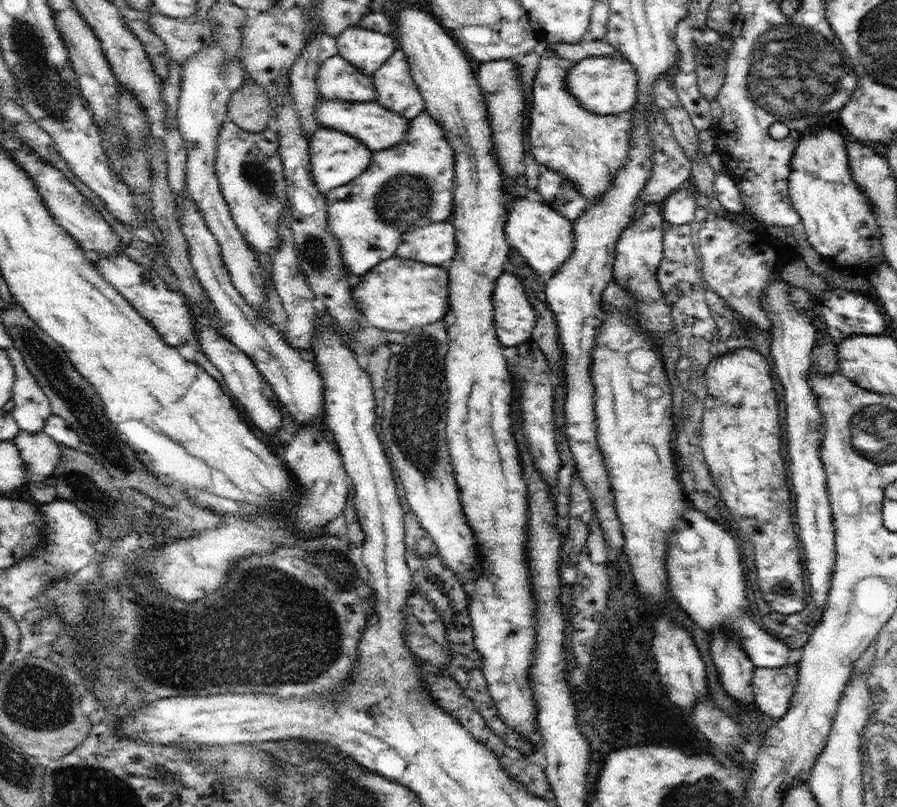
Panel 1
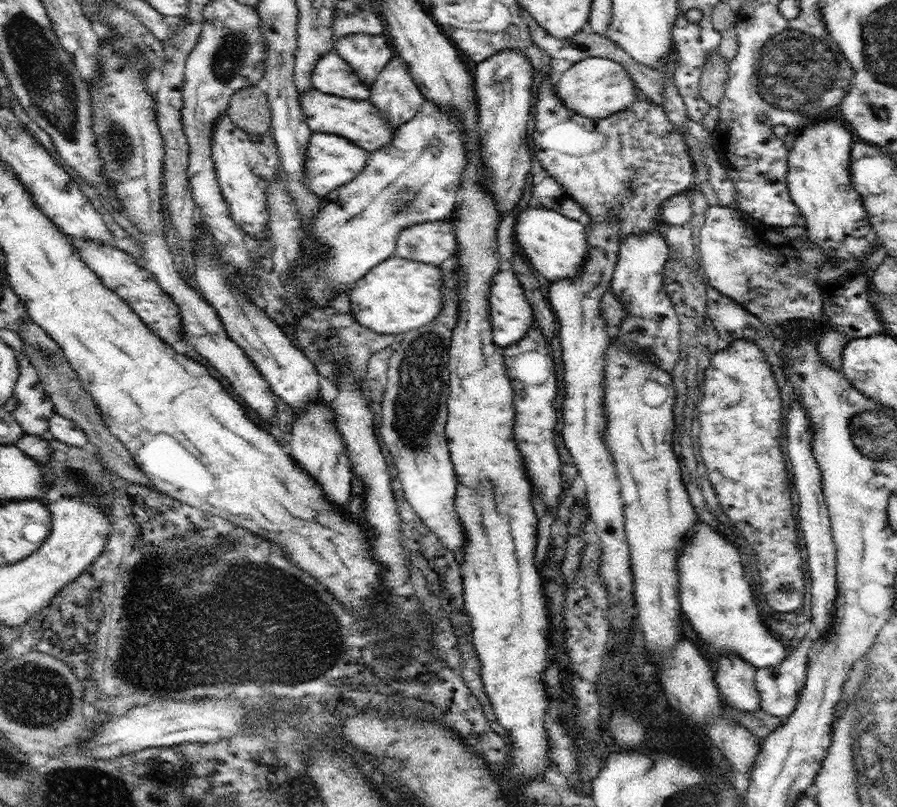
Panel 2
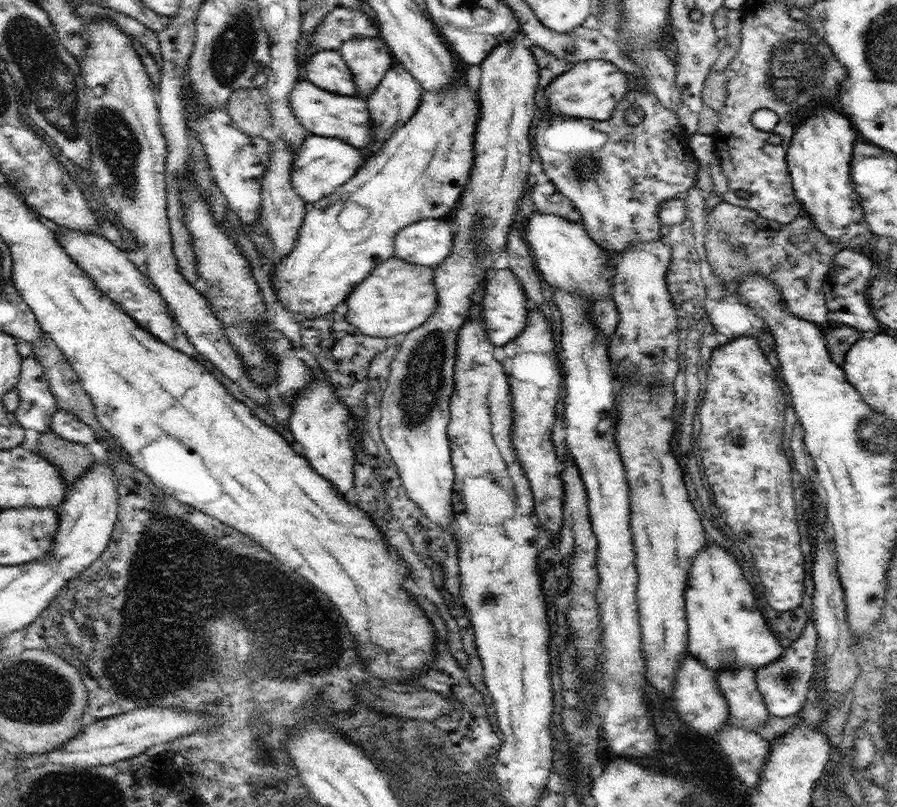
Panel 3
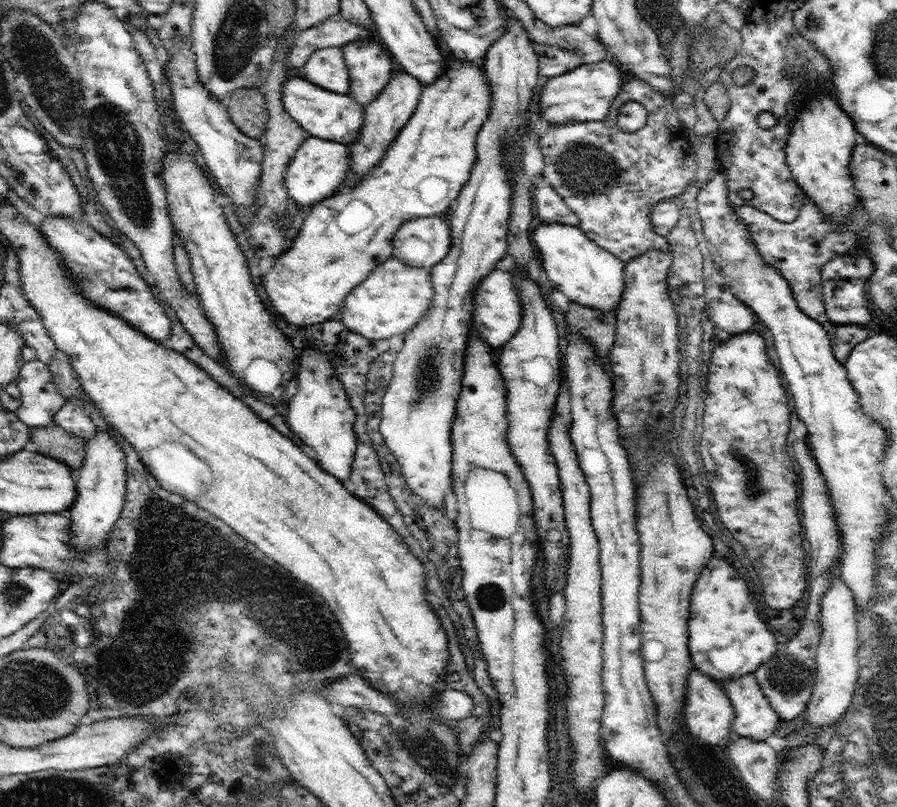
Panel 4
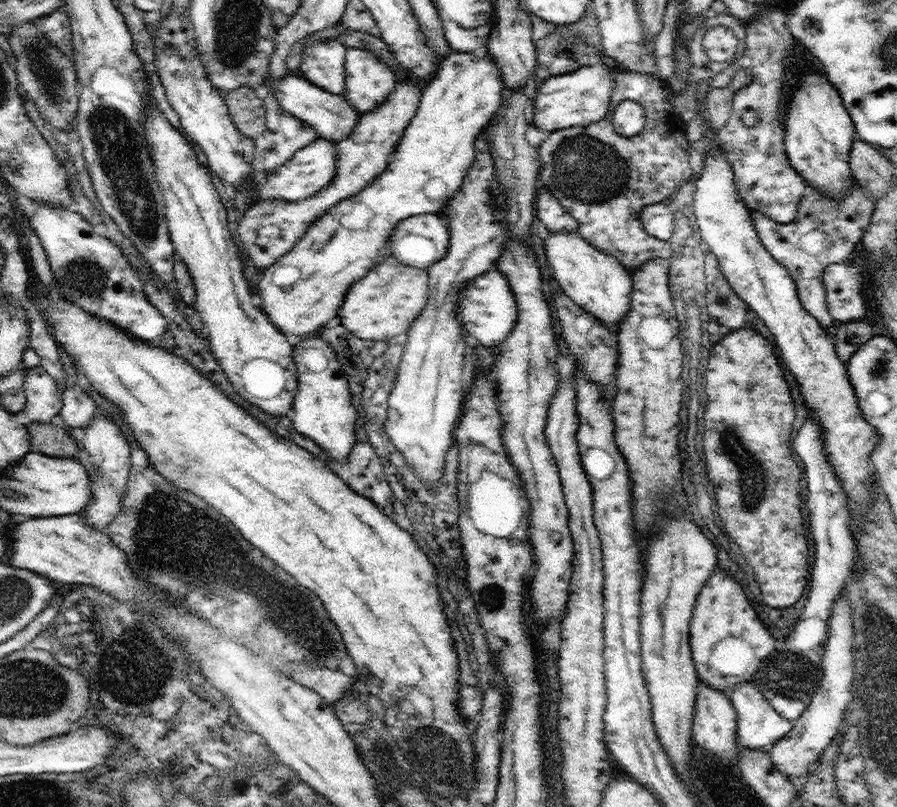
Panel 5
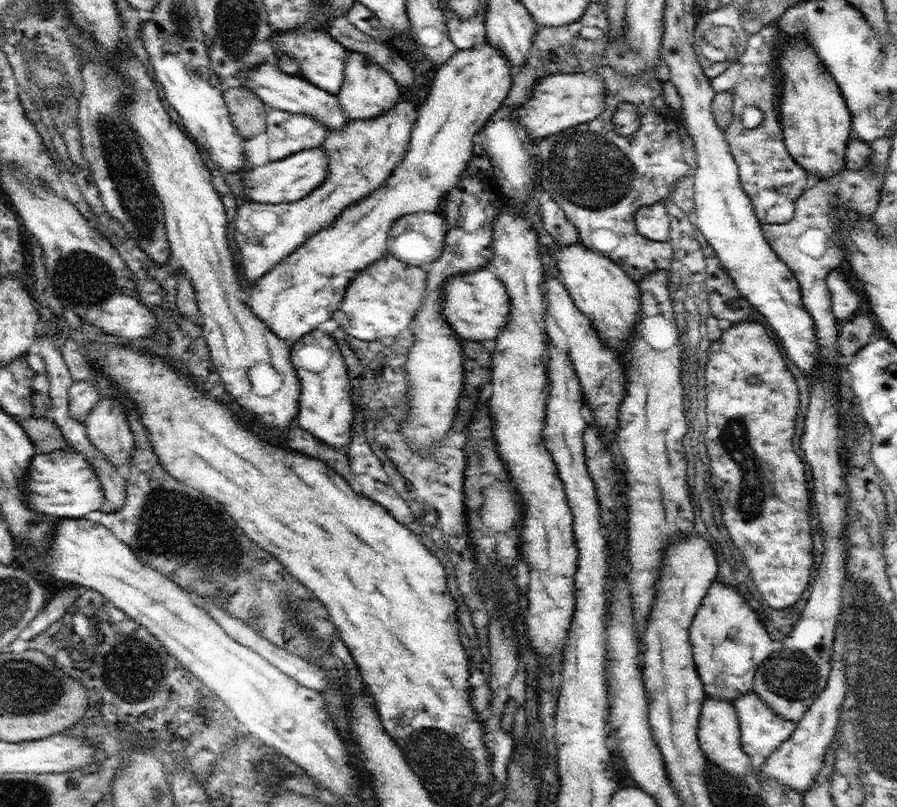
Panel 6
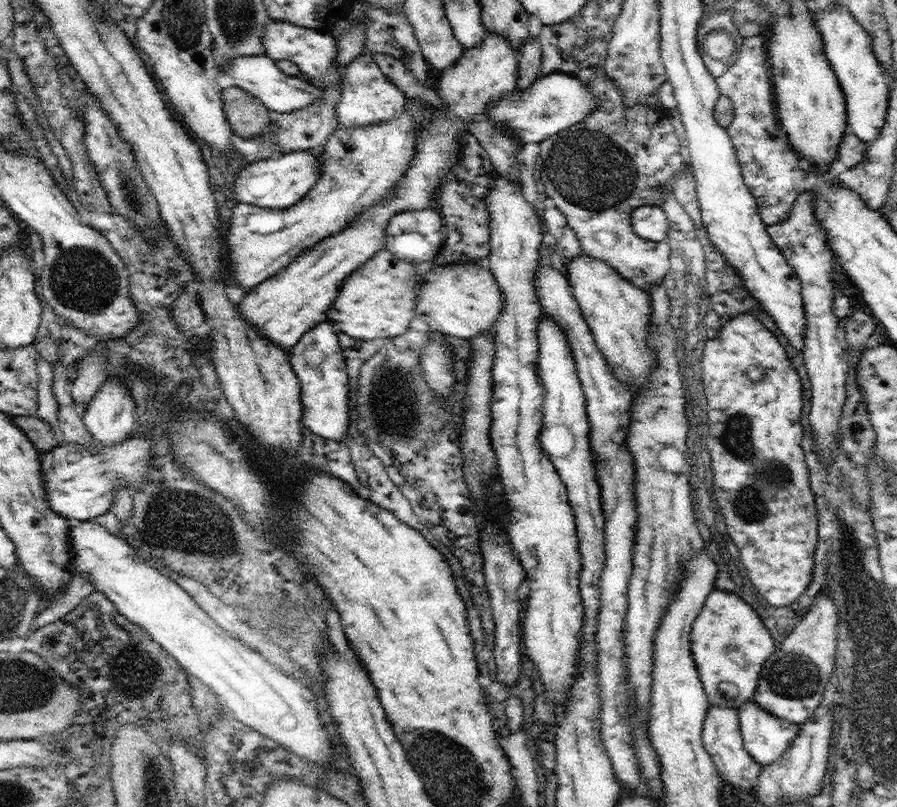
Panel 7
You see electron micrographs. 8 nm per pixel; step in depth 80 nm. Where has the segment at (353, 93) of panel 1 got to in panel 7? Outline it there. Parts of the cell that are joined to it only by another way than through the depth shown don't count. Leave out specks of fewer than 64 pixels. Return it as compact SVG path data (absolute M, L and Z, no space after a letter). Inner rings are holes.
M268 21L261 36L261 46L266 56L275 61L293 62L303 77L320 89L335 85L339 77L340 68L335 62L337 55L335 42L335 37L329 31L301 27L288 21Z

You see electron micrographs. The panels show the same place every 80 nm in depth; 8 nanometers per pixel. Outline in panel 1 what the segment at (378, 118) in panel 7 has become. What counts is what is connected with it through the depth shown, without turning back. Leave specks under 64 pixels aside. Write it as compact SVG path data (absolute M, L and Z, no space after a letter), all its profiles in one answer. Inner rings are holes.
M354 25L346 27L337 36L337 47L338 55L343 56L366 76L372 77L398 46L389 34Z

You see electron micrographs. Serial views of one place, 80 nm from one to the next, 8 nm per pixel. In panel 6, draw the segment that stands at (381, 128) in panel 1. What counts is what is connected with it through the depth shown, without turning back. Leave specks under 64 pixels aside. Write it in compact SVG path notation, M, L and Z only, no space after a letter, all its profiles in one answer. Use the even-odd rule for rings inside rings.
M264 63L259 67L251 68L251 71L247 72L247 81L244 86L253 90L264 102L264 105L272 109L300 113L318 119L325 124L327 136L344 128L350 122L347 114L344 114L344 111L340 109L340 102L336 95L318 88L302 76L286 74L277 63Z

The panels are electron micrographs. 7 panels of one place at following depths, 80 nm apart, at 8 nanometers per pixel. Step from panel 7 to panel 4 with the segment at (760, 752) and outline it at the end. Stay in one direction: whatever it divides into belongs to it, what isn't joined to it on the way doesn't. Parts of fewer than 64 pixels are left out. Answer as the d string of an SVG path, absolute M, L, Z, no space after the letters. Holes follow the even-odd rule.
M753 672L727 680L722 687L733 704L733 734L764 741L774 734L781 718L765 697Z

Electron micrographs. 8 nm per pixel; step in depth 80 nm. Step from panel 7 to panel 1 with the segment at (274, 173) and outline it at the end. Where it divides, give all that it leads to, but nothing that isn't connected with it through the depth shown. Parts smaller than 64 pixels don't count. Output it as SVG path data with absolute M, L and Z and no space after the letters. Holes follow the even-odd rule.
M327 126L318 127L309 138L309 143L311 173L316 186L324 195L332 188L351 183L368 168L372 160L373 151L365 144L341 130Z

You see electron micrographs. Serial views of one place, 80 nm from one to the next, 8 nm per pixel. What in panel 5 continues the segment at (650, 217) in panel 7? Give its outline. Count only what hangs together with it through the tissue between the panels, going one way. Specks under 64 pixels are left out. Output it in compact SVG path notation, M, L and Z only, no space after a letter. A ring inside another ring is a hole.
M669 201L646 205L641 210L644 230L660 240L670 241L674 230L674 209Z

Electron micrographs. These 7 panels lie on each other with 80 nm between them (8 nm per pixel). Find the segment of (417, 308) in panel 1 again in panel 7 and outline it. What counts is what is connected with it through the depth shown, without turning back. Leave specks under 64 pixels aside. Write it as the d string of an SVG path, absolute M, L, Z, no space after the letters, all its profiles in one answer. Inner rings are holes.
M385 248L380 249L372 255L372 260L364 262L348 278L344 278L338 292L338 308L334 300L332 308L328 310L328 320L357 340L395 339L394 336L401 336L408 330L408 324L416 314L418 275L413 264L396 258Z

